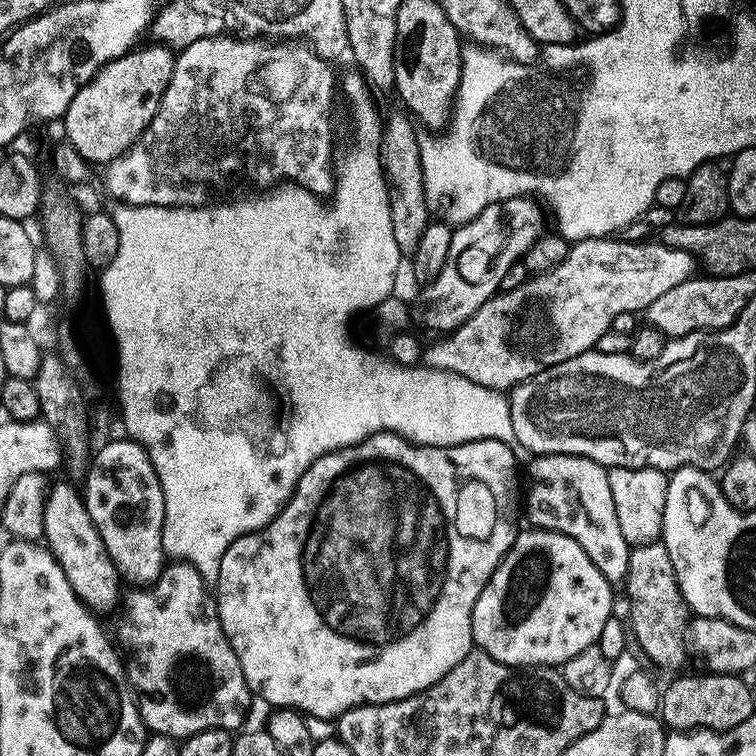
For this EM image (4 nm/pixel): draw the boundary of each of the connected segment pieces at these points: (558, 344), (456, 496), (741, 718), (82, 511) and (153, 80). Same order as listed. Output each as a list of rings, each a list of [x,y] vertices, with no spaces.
[[[605,238],[602,240],[578,240],[569,247],[566,258],[558,262],[556,266],[545,272],[537,272],[529,275],[528,279],[522,281],[517,288],[501,290],[485,302],[465,324],[460,324],[454,331],[447,333],[443,338],[436,338],[432,345],[425,347],[422,352],[422,360],[427,367],[438,372],[449,372],[458,374],[462,378],[470,378],[470,382],[478,382],[478,386],[486,386],[497,390],[511,390],[524,380],[529,380],[531,376],[537,376],[542,370],[550,366],[558,366],[558,362],[566,362],[583,352],[591,352],[595,349],[596,343],[602,338],[602,334],[611,329],[614,318],[618,314],[625,312],[643,313],[643,308],[648,308],[651,304],[655,305],[666,294],[666,290],[674,290],[682,282],[693,279],[692,264],[694,257],[686,250],[668,248],[659,242],[653,244],[627,244],[620,238]]]
[[[376,432],[372,436],[367,436],[365,440],[359,440],[356,444],[339,448],[333,452],[327,452],[322,458],[315,460],[302,474],[302,478],[292,491],[292,496],[285,501],[280,513],[265,528],[260,528],[257,532],[251,532],[235,540],[226,550],[226,554],[222,554],[222,566],[218,570],[218,578],[214,585],[214,599],[226,638],[230,642],[234,654],[238,654],[238,662],[242,666],[242,674],[248,683],[249,692],[255,694],[259,699],[261,696],[266,703],[273,704],[274,707],[272,708],[276,710],[295,710],[297,713],[307,714],[308,716],[336,720],[343,712],[348,712],[351,708],[357,708],[363,704],[389,704],[395,700],[412,696],[415,692],[421,692],[429,688],[431,684],[436,684],[447,672],[454,670],[454,666],[458,666],[458,662],[462,662],[462,658],[466,658],[466,654],[473,651],[474,648],[472,638],[474,602],[478,602],[478,594],[482,594],[486,582],[492,579],[494,570],[499,566],[504,555],[512,548],[512,543],[516,541],[518,535],[515,516],[519,512],[521,515],[522,512],[522,476],[520,484],[520,476],[516,473],[516,455],[514,449],[503,444],[501,440],[475,440],[465,444],[439,448],[438,446],[413,444],[411,440],[397,436],[394,432]]]
[[[708,672],[703,675],[680,676],[668,685],[663,685],[658,716],[669,729],[678,732],[729,732],[754,715],[752,692],[743,675],[727,672]]]
[[[53,483],[44,498],[43,543],[52,557],[60,563],[74,594],[93,613],[108,612],[118,604],[116,594],[122,585],[120,572],[106,554],[106,546],[90,522],[90,514],[84,505],[81,489],[72,484]]]
[[[162,43],[150,44],[149,48],[137,47],[122,58],[105,64],[89,84],[78,89],[70,106],[64,111],[62,125],[64,124],[64,132],[68,135],[65,136],[67,143],[71,144],[77,154],[89,165],[103,166],[121,156],[143,134],[148,123],[154,118],[160,100],[164,97],[166,86],[172,77],[177,53]]]

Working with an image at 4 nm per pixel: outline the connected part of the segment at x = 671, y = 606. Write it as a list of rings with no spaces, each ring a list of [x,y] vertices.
[[[663,543],[638,544],[632,548],[627,588],[627,619],[630,621],[630,636],[634,644],[658,667],[678,667],[684,660],[684,652],[686,656],[686,621],[689,619],[690,609],[680,592],[680,581]]]

